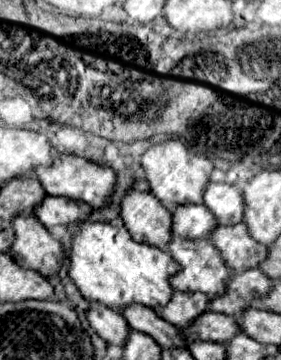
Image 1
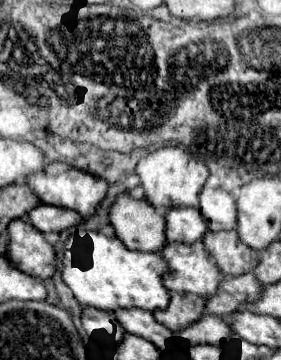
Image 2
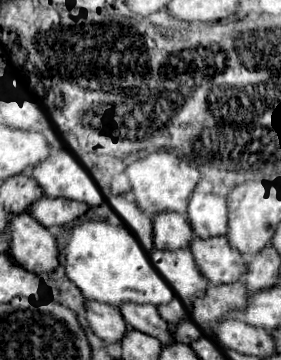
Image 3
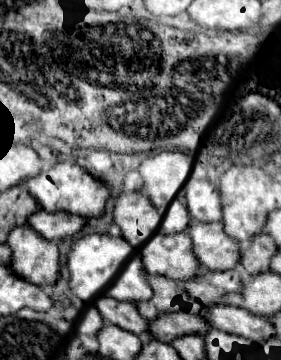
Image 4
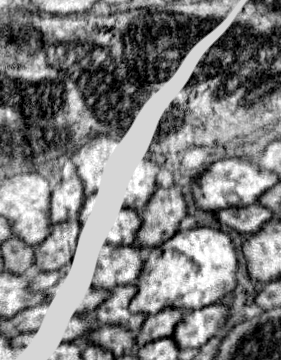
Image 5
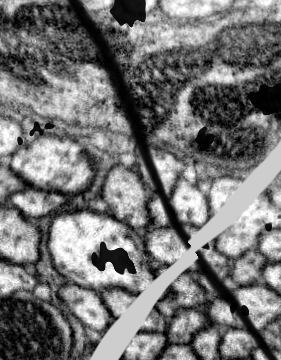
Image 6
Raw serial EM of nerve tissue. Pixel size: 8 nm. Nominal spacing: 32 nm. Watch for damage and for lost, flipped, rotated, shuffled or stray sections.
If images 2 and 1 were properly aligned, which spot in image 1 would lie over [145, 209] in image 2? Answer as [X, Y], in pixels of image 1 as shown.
[149, 201]

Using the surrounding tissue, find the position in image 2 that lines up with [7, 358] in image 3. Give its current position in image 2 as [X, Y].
[1, 358]

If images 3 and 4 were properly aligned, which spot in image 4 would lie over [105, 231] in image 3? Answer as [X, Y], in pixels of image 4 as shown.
[111, 246]

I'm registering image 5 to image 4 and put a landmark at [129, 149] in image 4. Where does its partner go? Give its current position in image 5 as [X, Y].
[165, 149]

